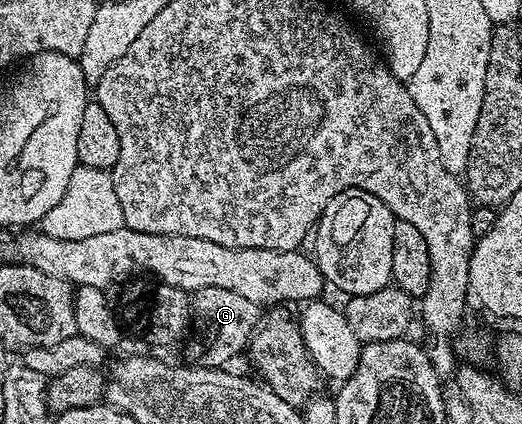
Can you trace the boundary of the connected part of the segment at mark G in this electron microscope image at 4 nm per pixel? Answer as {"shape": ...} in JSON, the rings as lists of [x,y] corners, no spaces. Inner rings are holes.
{"shape":[[[201,289],[193,295],[193,331],[199,334],[199,339],[195,339],[188,345],[187,351],[192,355],[194,362],[201,367],[226,368],[230,359],[235,359],[239,354],[248,350],[251,342],[251,335],[261,318],[260,304],[253,301],[245,301],[238,293],[233,293],[229,289]]]}

